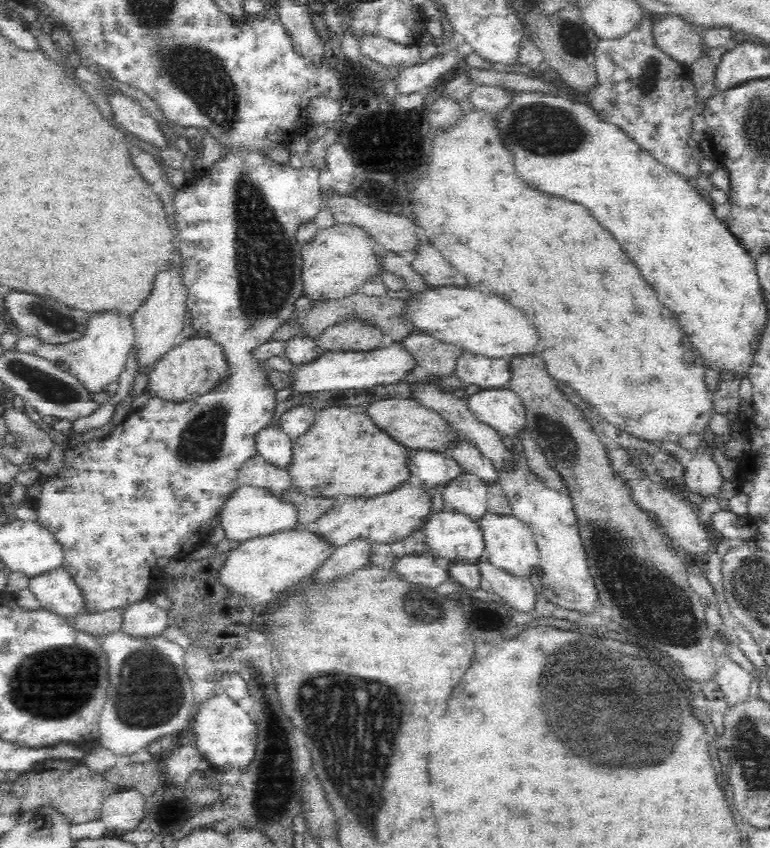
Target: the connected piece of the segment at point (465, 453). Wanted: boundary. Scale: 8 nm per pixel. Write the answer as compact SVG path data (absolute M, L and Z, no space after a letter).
M462 438L460 444L456 444L454 448L450 450L448 456L454 457L459 462L465 474L476 475L488 485L498 483L498 473L493 463L482 456L478 447Z

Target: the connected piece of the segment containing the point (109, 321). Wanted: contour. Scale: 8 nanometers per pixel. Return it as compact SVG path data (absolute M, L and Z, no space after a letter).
M96 312L91 316L86 334L80 340L49 346L33 336L21 335L13 350L36 355L54 363L80 381L91 397L104 391L104 388L112 381L118 381L118 376L126 368L126 358L128 358L134 335L131 320L111 312Z

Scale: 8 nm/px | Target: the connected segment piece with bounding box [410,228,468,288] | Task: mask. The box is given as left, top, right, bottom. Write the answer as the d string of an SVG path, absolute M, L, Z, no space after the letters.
M416 228L420 237L420 248L410 265L418 271L432 287L468 287L468 278L458 272L429 242L425 232Z

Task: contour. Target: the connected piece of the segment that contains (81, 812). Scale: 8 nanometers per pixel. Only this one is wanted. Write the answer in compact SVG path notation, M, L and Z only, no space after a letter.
M48 759L36 763L28 772L13 781L11 792L21 802L20 813L46 805L51 806L72 824L82 824L101 818L104 800L111 793L122 790L116 783L109 783L101 773L92 772L82 760Z

